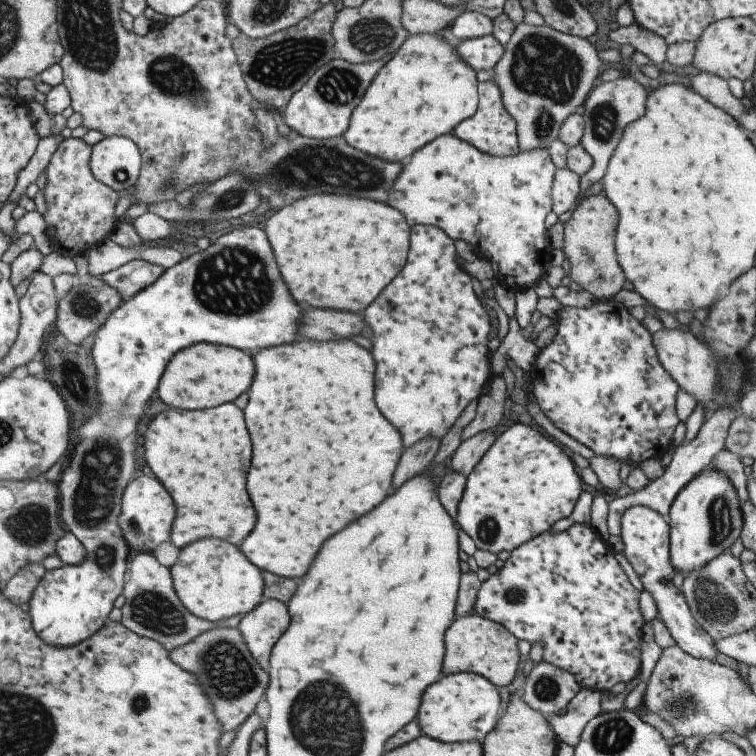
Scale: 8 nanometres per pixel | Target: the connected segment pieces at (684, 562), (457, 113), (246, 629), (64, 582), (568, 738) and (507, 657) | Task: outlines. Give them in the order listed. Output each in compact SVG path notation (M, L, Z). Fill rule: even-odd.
M713 468L701 470L673 499L667 524L669 562L674 572L687 574L699 570L721 552L728 551L729 546L740 536L742 527L740 502L729 478Z
M408 35L397 52L383 61L365 89L350 114L343 140L351 148L385 162L406 162L415 150L441 134L451 133L459 122L475 114L478 104L475 73L443 36Z
M262 599L253 610L244 614L235 628L253 660L267 673L271 649L288 626L286 605L277 599Z
M237 226L199 252L181 259L164 272L153 284L122 302L107 316L105 322L90 337L90 356L97 372L97 402L99 408L77 428L77 444L57 484L59 518L65 530L71 532L87 556L77 566L63 565L45 571L25 604L31 628L37 636L55 648L69 648L95 634L108 620L113 600L122 594L129 549L117 526L119 498L133 474L133 450L137 438L137 420L143 406L155 392L165 365L178 350L197 343L230 346L252 355L262 348L291 344L297 339L299 304L293 302L289 290L281 282L275 258L265 232L251 226Z
M579 689L579 692L566 704L563 716L547 714L546 721L556 741L574 747L579 740L583 727L601 713L599 700L601 693L593 689Z
M475 612L456 616L445 630L444 640L442 676L455 673L478 674L497 688L509 686L516 676L515 670L520 657L517 652L517 638L497 622L483 618Z

